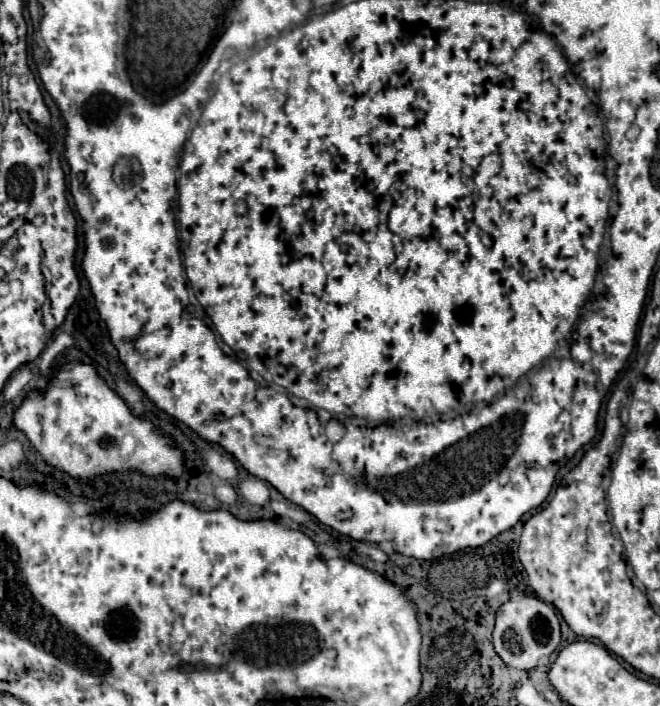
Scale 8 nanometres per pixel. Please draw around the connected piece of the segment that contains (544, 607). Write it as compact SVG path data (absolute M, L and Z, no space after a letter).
M520 596L500 606L496 612L496 626L492 632L492 644L504 664L518 670L532 670L542 658L548 658L560 644L560 620L554 606L540 598Z

